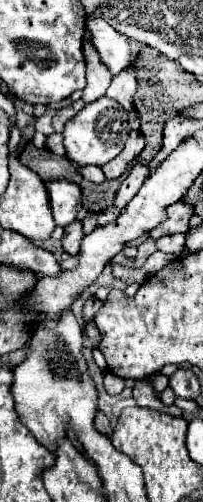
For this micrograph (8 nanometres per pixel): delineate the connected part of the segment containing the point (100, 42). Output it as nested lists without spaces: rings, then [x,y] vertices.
[[[88,18],[88,30],[92,32],[92,44],[98,50],[100,58],[104,60],[104,64],[110,68],[112,74],[118,74],[120,70],[124,70],[134,58],[132,58],[132,50],[130,50],[130,40],[114,30],[104,18]]]

